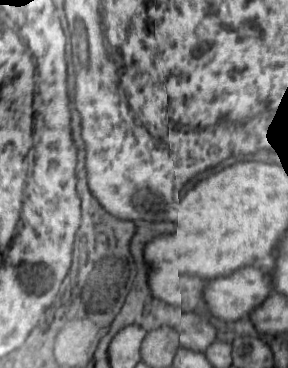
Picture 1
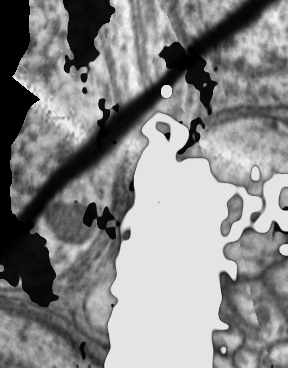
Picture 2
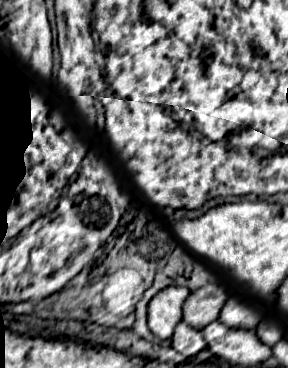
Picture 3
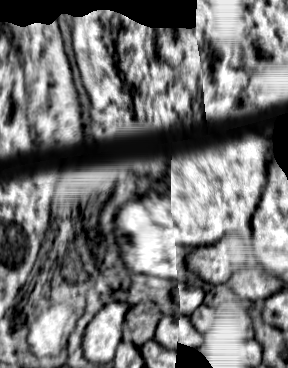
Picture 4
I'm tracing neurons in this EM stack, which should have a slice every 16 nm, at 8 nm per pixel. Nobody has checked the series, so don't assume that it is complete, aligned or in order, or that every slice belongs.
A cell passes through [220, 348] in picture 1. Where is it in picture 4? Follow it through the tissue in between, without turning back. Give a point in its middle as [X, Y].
[203, 318]

